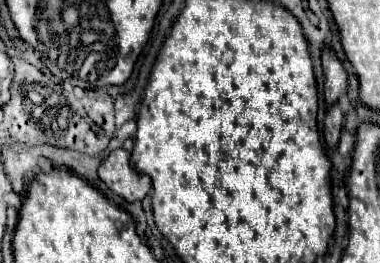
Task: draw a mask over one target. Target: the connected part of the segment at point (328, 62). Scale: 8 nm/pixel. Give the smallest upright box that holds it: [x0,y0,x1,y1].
[321,45,347,105]

